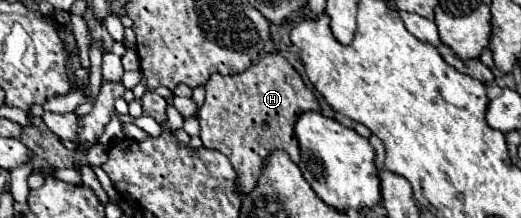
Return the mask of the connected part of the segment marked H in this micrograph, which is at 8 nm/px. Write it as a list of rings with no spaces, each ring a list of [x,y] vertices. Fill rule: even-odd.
[[[267,53],[243,73],[211,75],[205,91],[205,103],[199,111],[199,137],[205,149],[217,149],[231,161],[237,173],[235,187],[239,195],[253,191],[263,165],[273,151],[287,151],[295,163],[301,161],[293,131],[297,115],[305,111],[321,111],[321,107],[313,91],[303,83],[301,75],[285,57]]]

